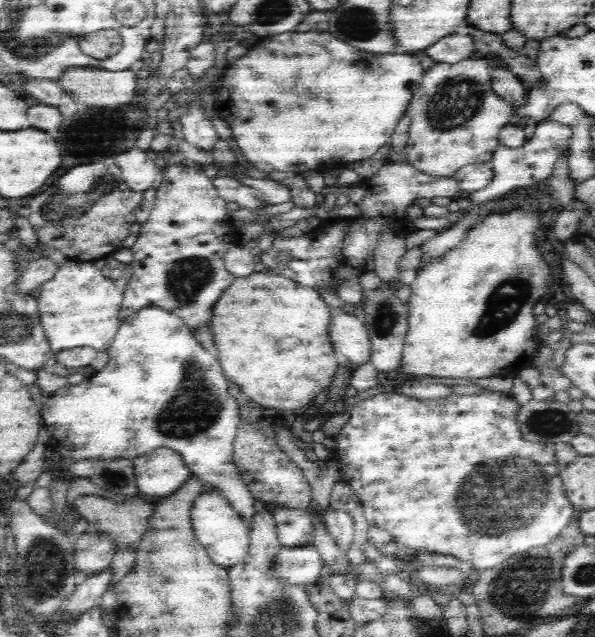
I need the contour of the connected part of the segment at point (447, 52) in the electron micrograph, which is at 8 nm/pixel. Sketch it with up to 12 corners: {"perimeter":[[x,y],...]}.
{"perimeter":[[456,32],[425,51],[435,63],[457,64],[473,57],[475,39]]}

